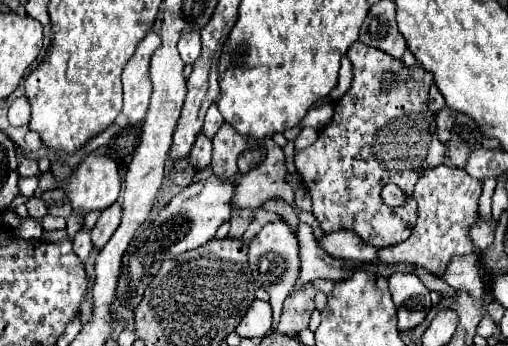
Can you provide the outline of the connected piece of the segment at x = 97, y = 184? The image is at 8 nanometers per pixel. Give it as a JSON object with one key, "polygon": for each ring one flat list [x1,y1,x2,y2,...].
{"polygon":[[90,153,84,157,84,161,78,165,76,173,68,179,66,183,66,193,68,193,68,199,72,203,72,209,74,209,74,215,66,221,66,233,68,233,68,239,72,241,74,235,80,231,80,221,78,221,78,215,84,215,88,211,94,211,94,209,106,209,110,207,118,195,120,195,120,173,118,173,118,161,106,153]]}

